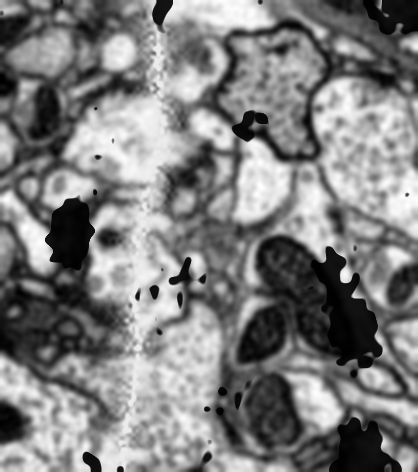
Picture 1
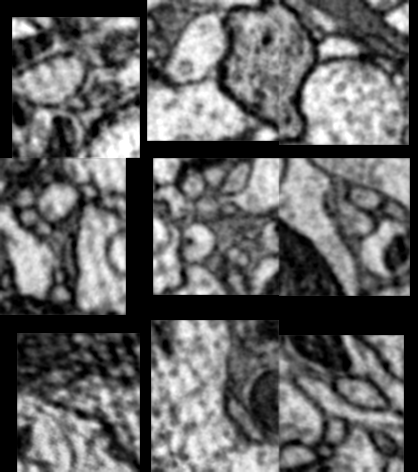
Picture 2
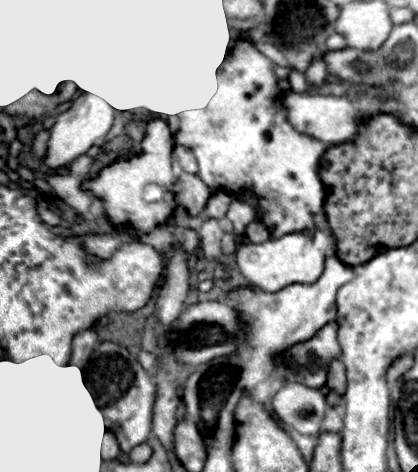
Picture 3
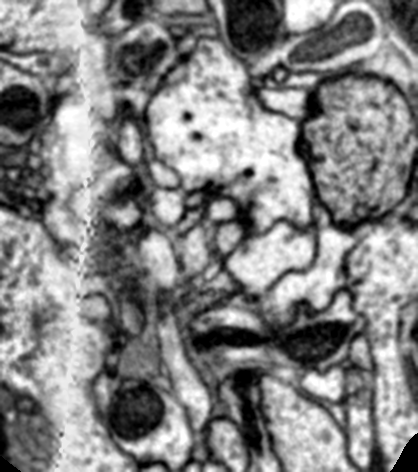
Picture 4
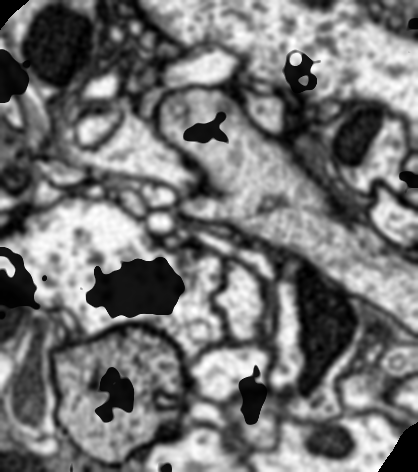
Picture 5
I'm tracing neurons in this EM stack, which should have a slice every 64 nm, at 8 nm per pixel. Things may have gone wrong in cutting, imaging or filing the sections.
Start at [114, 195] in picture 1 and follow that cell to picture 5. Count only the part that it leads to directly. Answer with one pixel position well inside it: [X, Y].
[131, 200]

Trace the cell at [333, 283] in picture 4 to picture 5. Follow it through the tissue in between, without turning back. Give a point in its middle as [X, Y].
[229, 369]

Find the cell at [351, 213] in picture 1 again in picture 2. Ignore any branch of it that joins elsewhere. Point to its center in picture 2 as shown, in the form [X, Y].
[366, 200]

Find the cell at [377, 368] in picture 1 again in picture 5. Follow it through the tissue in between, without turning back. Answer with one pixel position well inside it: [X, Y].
[400, 224]

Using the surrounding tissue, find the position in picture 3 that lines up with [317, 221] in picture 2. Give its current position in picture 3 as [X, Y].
[286, 335]

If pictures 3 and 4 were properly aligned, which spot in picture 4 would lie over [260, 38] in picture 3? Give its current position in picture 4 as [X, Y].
[222, 41]

